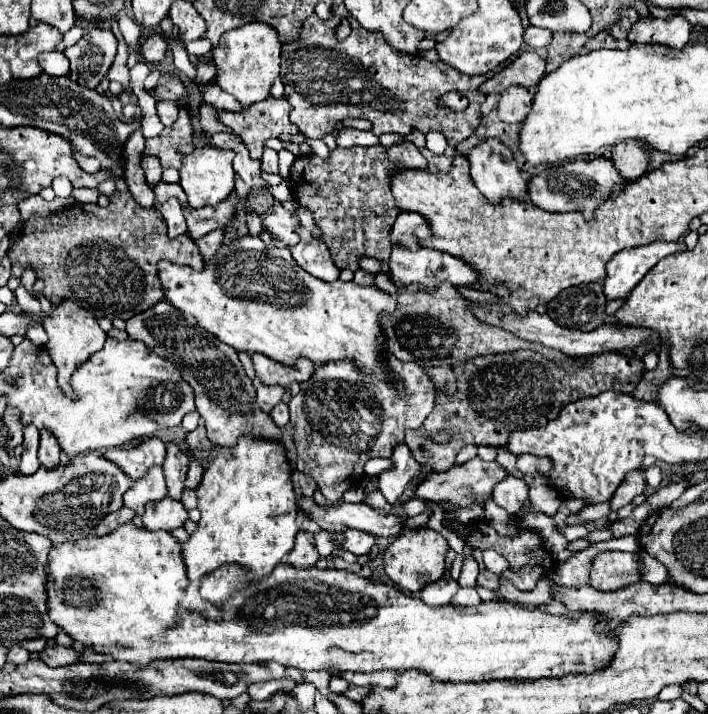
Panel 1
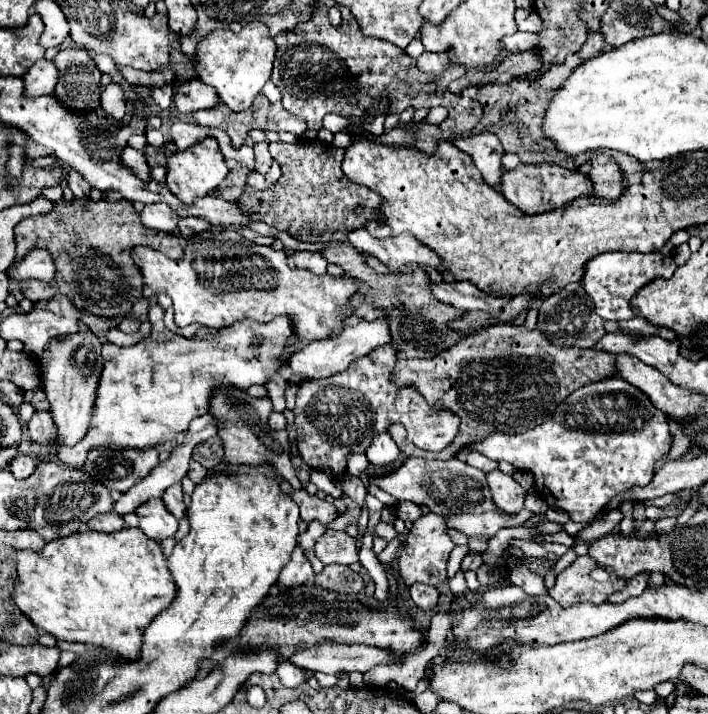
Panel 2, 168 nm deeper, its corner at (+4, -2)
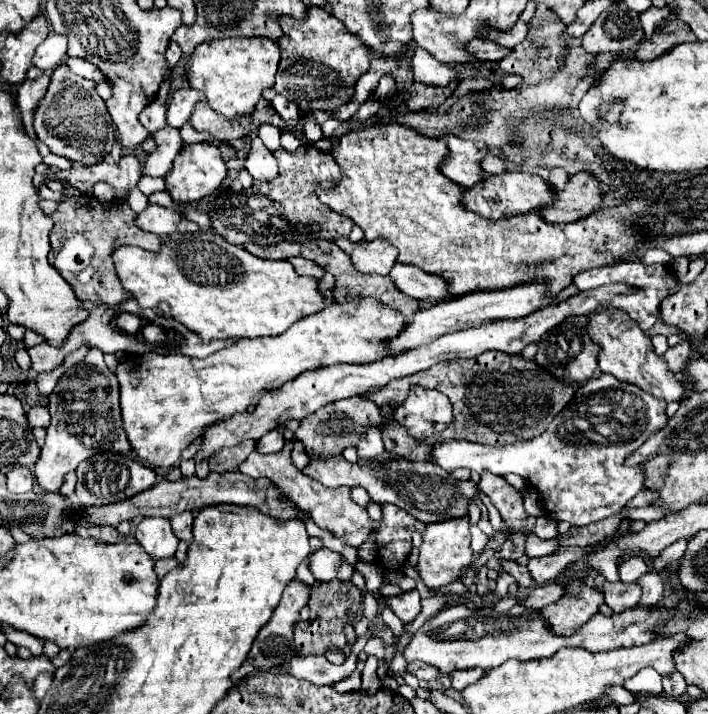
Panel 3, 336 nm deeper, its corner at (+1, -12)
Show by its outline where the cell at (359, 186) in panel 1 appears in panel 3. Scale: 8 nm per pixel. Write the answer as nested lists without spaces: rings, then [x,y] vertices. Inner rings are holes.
[[[300,146],[294,152],[288,152],[284,148],[278,148],[272,152],[278,160],[278,176],[270,182],[260,182],[256,186],[256,180],[248,190],[240,190],[238,182],[228,180],[218,188],[218,192],[212,192],[200,204],[208,208],[208,216],[212,222],[212,230],[218,232],[226,242],[230,244],[246,244],[246,242],[256,242],[256,244],[274,244],[282,240],[298,242],[298,240],[334,240],[338,236],[348,236],[352,230],[352,220],[346,216],[336,214],[330,210],[326,204],[322,204],[316,196],[316,186],[330,182],[338,182],[340,172],[338,164],[332,160],[330,152],[322,152],[314,146]],[[254,194],[264,194],[270,198],[270,206],[262,210],[252,210],[246,204],[248,196]]]

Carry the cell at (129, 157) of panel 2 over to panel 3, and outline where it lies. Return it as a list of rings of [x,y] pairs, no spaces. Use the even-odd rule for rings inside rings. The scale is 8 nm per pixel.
[[[122,156],[120,164],[100,162],[96,166],[90,166],[88,170],[90,170],[90,188],[96,182],[108,182],[110,186],[114,186],[116,198],[122,198],[122,200],[124,200],[126,192],[130,188],[134,188],[142,176],[140,162],[134,156]]]

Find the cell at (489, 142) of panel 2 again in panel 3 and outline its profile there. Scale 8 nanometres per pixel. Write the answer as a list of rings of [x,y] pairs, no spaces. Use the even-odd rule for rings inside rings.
[[[448,136],[446,142],[448,142],[448,158],[442,160],[440,170],[452,182],[456,182],[464,188],[474,188],[476,182],[480,182],[484,178],[480,160],[484,154],[488,154],[486,144],[462,140],[456,136]]]

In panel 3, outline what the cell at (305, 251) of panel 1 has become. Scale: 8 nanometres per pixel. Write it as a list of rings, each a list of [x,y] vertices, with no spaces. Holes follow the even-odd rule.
[[[292,258],[290,262],[292,262],[294,270],[296,270],[300,276],[312,276],[312,278],[320,280],[320,278],[326,274],[320,266],[316,266],[314,262],[310,262],[310,260],[306,260],[306,258]]]

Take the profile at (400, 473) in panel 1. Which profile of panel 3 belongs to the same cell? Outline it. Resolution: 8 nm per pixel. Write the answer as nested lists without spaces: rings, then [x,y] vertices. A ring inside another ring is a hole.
[[[366,428],[366,432],[362,432],[356,448],[358,448],[360,458],[376,458],[376,456],[384,454],[380,428]]]

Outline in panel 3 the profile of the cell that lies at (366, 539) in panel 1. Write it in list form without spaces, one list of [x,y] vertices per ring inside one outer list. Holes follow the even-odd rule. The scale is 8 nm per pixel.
[[[328,548],[314,550],[310,556],[308,568],[318,582],[326,582],[326,580],[334,580],[334,578],[350,580],[352,572],[354,572],[354,568],[350,564],[346,564],[338,552],[332,552]]]

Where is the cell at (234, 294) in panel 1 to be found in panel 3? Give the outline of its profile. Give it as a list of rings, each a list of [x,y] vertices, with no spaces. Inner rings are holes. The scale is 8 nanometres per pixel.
[[[176,232],[176,234],[170,234],[166,240],[162,240],[160,252],[148,252],[148,250],[142,250],[142,248],[138,248],[138,246],[120,246],[118,250],[114,250],[112,260],[114,260],[114,268],[116,268],[116,274],[118,274],[118,278],[120,278],[122,288],[124,288],[132,298],[136,298],[136,302],[140,304],[140,308],[156,308],[160,302],[168,302],[172,318],[178,320],[178,322],[182,322],[182,324],[184,324],[186,328],[190,328],[192,332],[200,334],[202,340],[212,340],[212,338],[278,336],[278,334],[282,334],[284,330],[288,330],[294,322],[302,320],[304,316],[315,314],[318,310],[322,310],[322,308],[326,306],[324,294],[318,292],[318,280],[308,278],[308,276],[298,276],[288,260],[262,260],[262,258],[256,258],[256,256],[252,256],[250,252],[246,252],[242,246],[228,244],[222,236],[218,236],[218,234],[214,234],[214,232],[194,232],[194,234],[180,234],[180,232]]]

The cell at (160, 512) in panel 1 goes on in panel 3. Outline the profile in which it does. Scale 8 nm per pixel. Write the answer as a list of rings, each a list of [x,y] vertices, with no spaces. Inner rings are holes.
[[[144,518],[136,526],[136,540],[138,544],[154,558],[172,558],[178,546],[178,538],[172,532],[170,520],[162,518]]]

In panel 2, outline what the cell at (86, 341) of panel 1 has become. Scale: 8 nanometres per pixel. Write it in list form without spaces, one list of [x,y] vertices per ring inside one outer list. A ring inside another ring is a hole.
[[[79,326],[79,332],[69,334],[67,338],[55,338],[55,342],[47,344],[47,350],[43,352],[41,360],[41,374],[43,374],[43,390],[47,394],[47,400],[51,404],[51,416],[57,426],[57,440],[55,444],[77,444],[91,420],[91,408],[95,400],[95,390],[101,374],[101,358],[97,354],[99,338],[87,330],[87,326]],[[85,348],[85,360],[77,360],[77,352]]]

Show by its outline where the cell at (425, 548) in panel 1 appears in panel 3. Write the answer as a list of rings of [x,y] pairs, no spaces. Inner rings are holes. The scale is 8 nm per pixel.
[[[468,516],[428,524],[422,538],[424,538],[424,544],[420,546],[420,560],[418,560],[416,568],[428,588],[442,588],[442,586],[450,584],[452,580],[456,580],[460,576],[462,568],[472,562]]]

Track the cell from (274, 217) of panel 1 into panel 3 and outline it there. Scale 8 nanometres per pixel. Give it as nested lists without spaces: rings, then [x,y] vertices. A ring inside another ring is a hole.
[[[166,190],[150,194],[150,204],[160,204],[160,206],[166,206],[166,208],[174,208],[174,210],[178,208],[178,204],[174,204],[174,200],[170,202],[170,194]]]

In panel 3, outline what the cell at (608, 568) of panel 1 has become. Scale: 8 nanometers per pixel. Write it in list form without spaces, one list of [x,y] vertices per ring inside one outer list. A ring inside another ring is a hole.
[[[570,578],[566,584],[568,594],[564,594],[552,606],[540,608],[542,618],[558,636],[572,636],[582,624],[586,624],[586,620],[598,612],[598,606],[604,602],[600,590],[582,584],[578,578]]]

